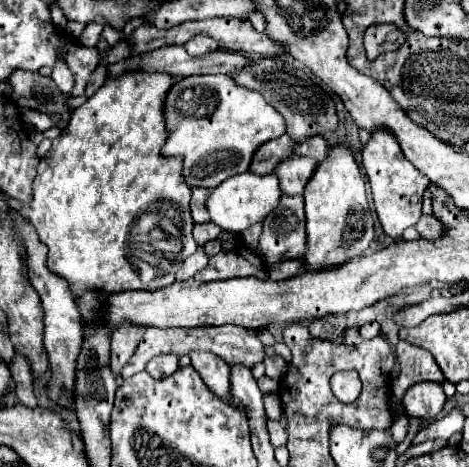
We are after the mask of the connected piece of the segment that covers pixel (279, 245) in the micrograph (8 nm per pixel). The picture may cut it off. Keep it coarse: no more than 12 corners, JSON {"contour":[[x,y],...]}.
{"contour":[[282,195],[266,217],[258,253],[266,263],[302,259],[302,195]]}

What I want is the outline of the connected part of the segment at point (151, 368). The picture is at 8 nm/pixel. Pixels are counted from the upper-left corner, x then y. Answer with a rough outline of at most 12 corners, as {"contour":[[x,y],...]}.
{"contour":[[174,355],[154,357],[146,371],[154,379],[164,379],[180,369]]}

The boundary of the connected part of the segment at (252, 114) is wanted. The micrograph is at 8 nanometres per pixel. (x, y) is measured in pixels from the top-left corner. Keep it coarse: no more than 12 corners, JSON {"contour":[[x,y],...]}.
{"contour":[[228,75],[176,81],[162,155],[190,189],[248,171],[286,131]]}

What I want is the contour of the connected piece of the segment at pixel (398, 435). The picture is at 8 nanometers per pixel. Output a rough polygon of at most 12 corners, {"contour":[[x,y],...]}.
{"contour":[[406,417],[394,421],[392,433],[394,441],[404,439],[410,429],[410,421]]}

